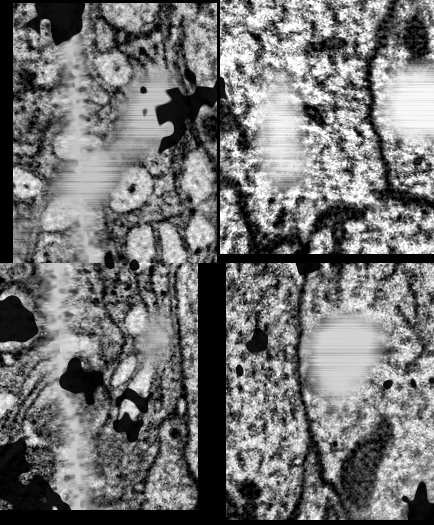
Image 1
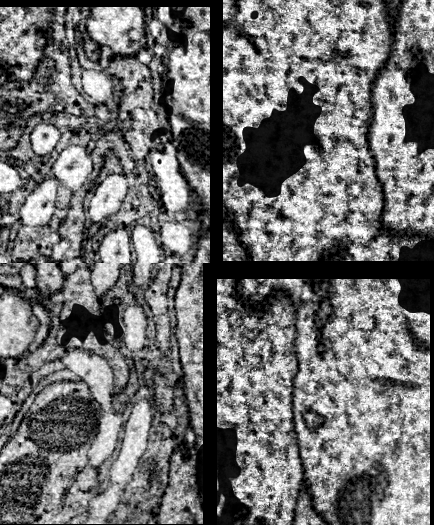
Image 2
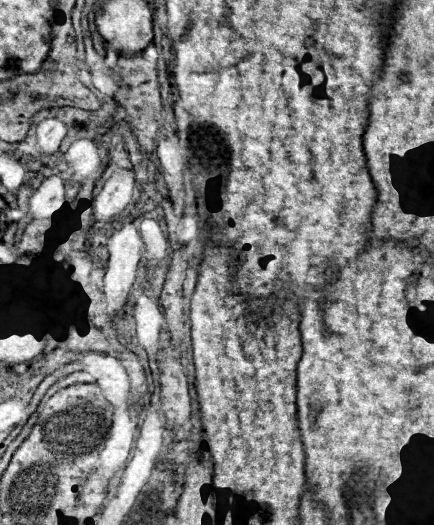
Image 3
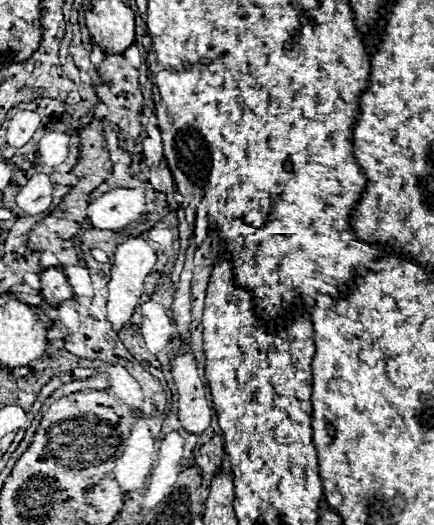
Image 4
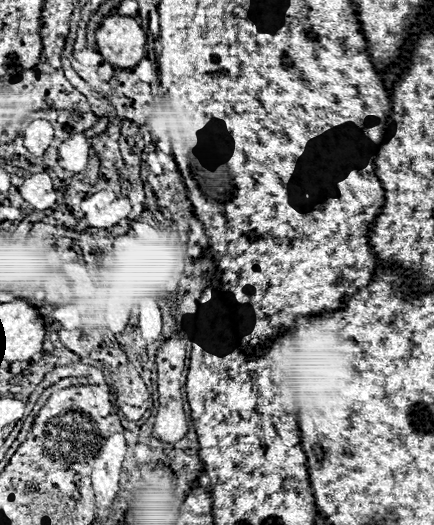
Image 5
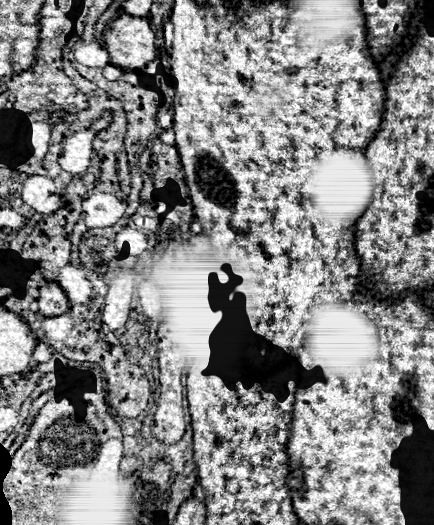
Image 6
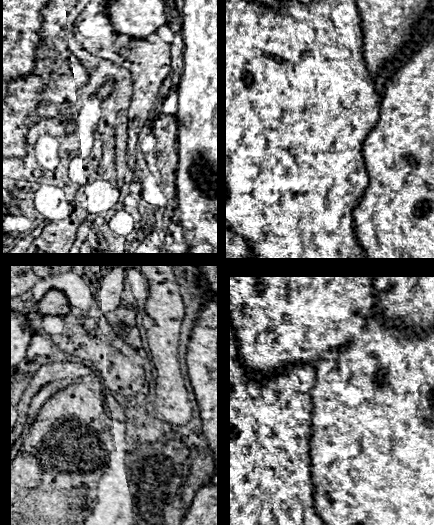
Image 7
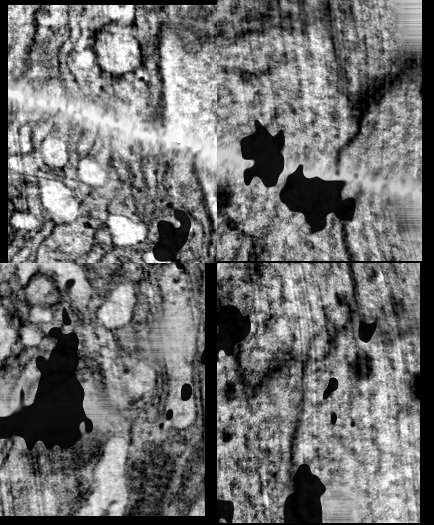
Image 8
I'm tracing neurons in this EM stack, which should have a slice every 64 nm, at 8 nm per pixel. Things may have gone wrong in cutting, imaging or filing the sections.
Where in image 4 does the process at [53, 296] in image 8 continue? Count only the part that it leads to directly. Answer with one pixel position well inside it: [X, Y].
[55, 286]

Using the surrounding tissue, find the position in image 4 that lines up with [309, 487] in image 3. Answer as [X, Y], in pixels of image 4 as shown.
[326, 491]

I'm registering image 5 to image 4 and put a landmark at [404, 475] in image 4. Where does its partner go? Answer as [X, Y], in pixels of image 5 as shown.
[399, 481]

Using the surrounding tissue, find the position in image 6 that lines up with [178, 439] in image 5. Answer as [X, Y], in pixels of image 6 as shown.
[177, 435]

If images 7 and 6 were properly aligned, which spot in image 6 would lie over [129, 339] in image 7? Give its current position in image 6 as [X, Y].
[138, 361]

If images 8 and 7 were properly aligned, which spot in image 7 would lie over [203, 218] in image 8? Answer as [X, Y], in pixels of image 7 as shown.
[169, 193]

